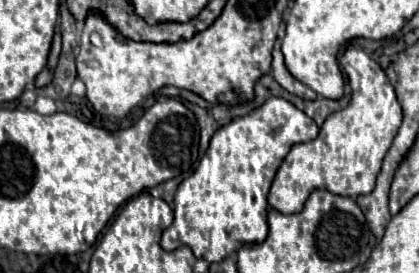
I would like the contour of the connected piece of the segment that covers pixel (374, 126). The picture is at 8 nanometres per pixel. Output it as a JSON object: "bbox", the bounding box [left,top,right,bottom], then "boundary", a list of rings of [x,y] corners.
{"bbox":[268,46,402,214],"boundary":[[[352,46],[344,52],[340,64],[350,80],[350,104],[326,118],[316,140],[296,144],[284,158],[268,194],[268,204],[282,214],[298,214],[304,208],[306,198],[320,188],[348,198],[370,194],[382,160],[400,128],[402,108],[394,88],[370,54]]]}

